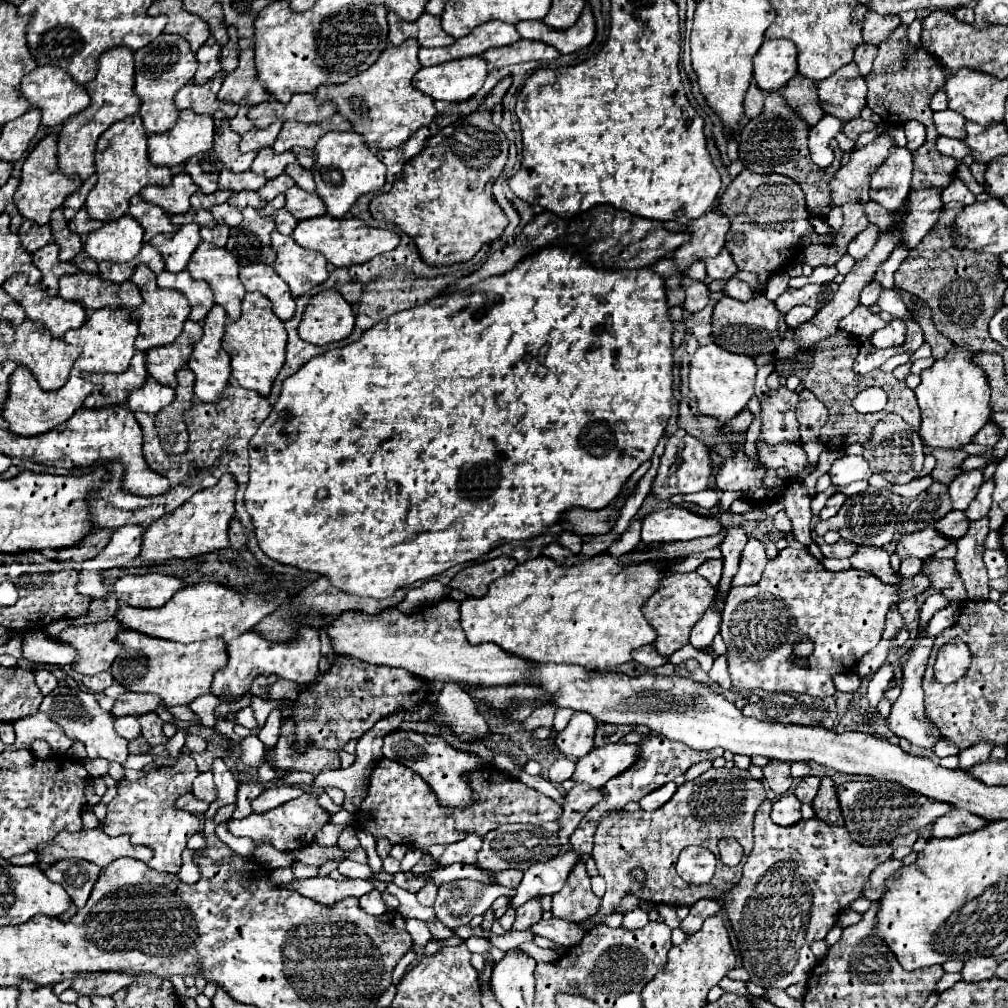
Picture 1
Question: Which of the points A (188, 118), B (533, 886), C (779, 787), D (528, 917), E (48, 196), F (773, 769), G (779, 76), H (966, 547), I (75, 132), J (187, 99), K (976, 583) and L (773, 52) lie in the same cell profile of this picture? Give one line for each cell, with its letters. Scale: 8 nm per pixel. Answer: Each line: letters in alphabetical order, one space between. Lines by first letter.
A
B
C F
D
E
G L
H K
I
J

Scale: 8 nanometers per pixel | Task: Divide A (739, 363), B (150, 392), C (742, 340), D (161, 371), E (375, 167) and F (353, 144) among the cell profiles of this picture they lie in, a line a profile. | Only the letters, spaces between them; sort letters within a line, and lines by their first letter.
A
B
C
D
E F

